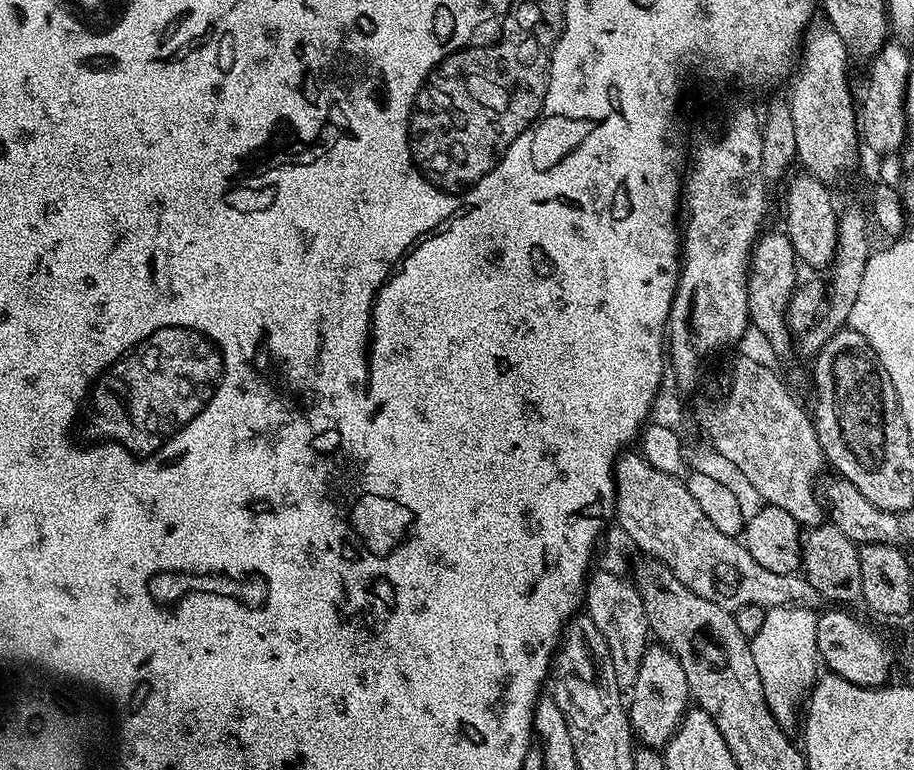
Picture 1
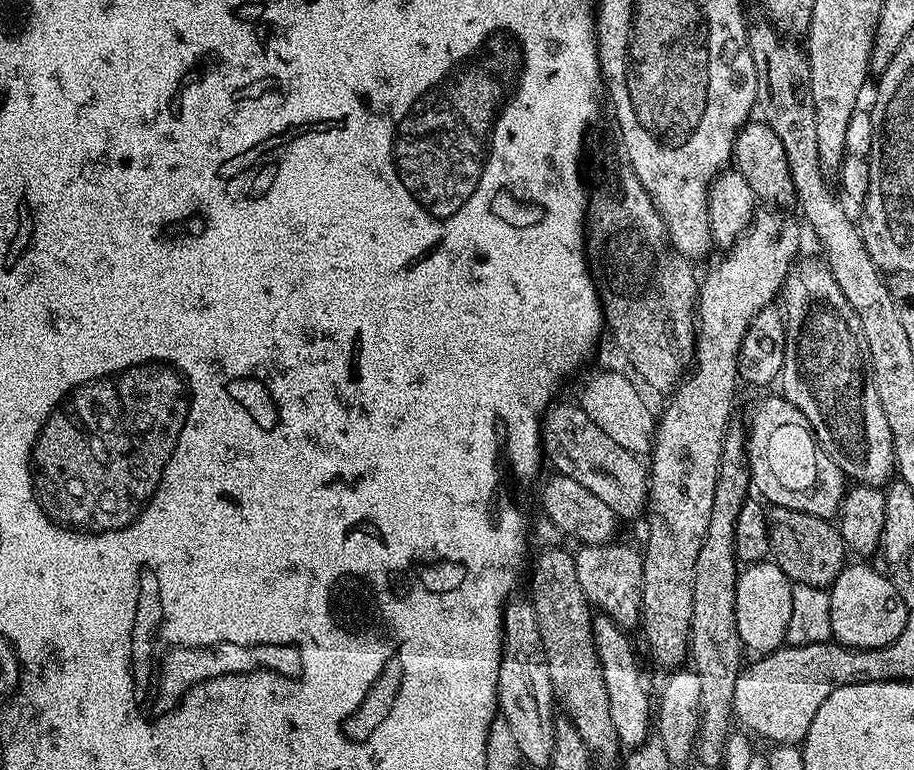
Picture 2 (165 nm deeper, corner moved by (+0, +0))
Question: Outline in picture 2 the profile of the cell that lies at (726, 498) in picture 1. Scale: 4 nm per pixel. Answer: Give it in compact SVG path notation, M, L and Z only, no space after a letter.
M602 370L590 375L582 384L578 403L595 425L618 446L639 456L651 451L657 426L655 413L646 407L641 389L636 388L622 373Z

